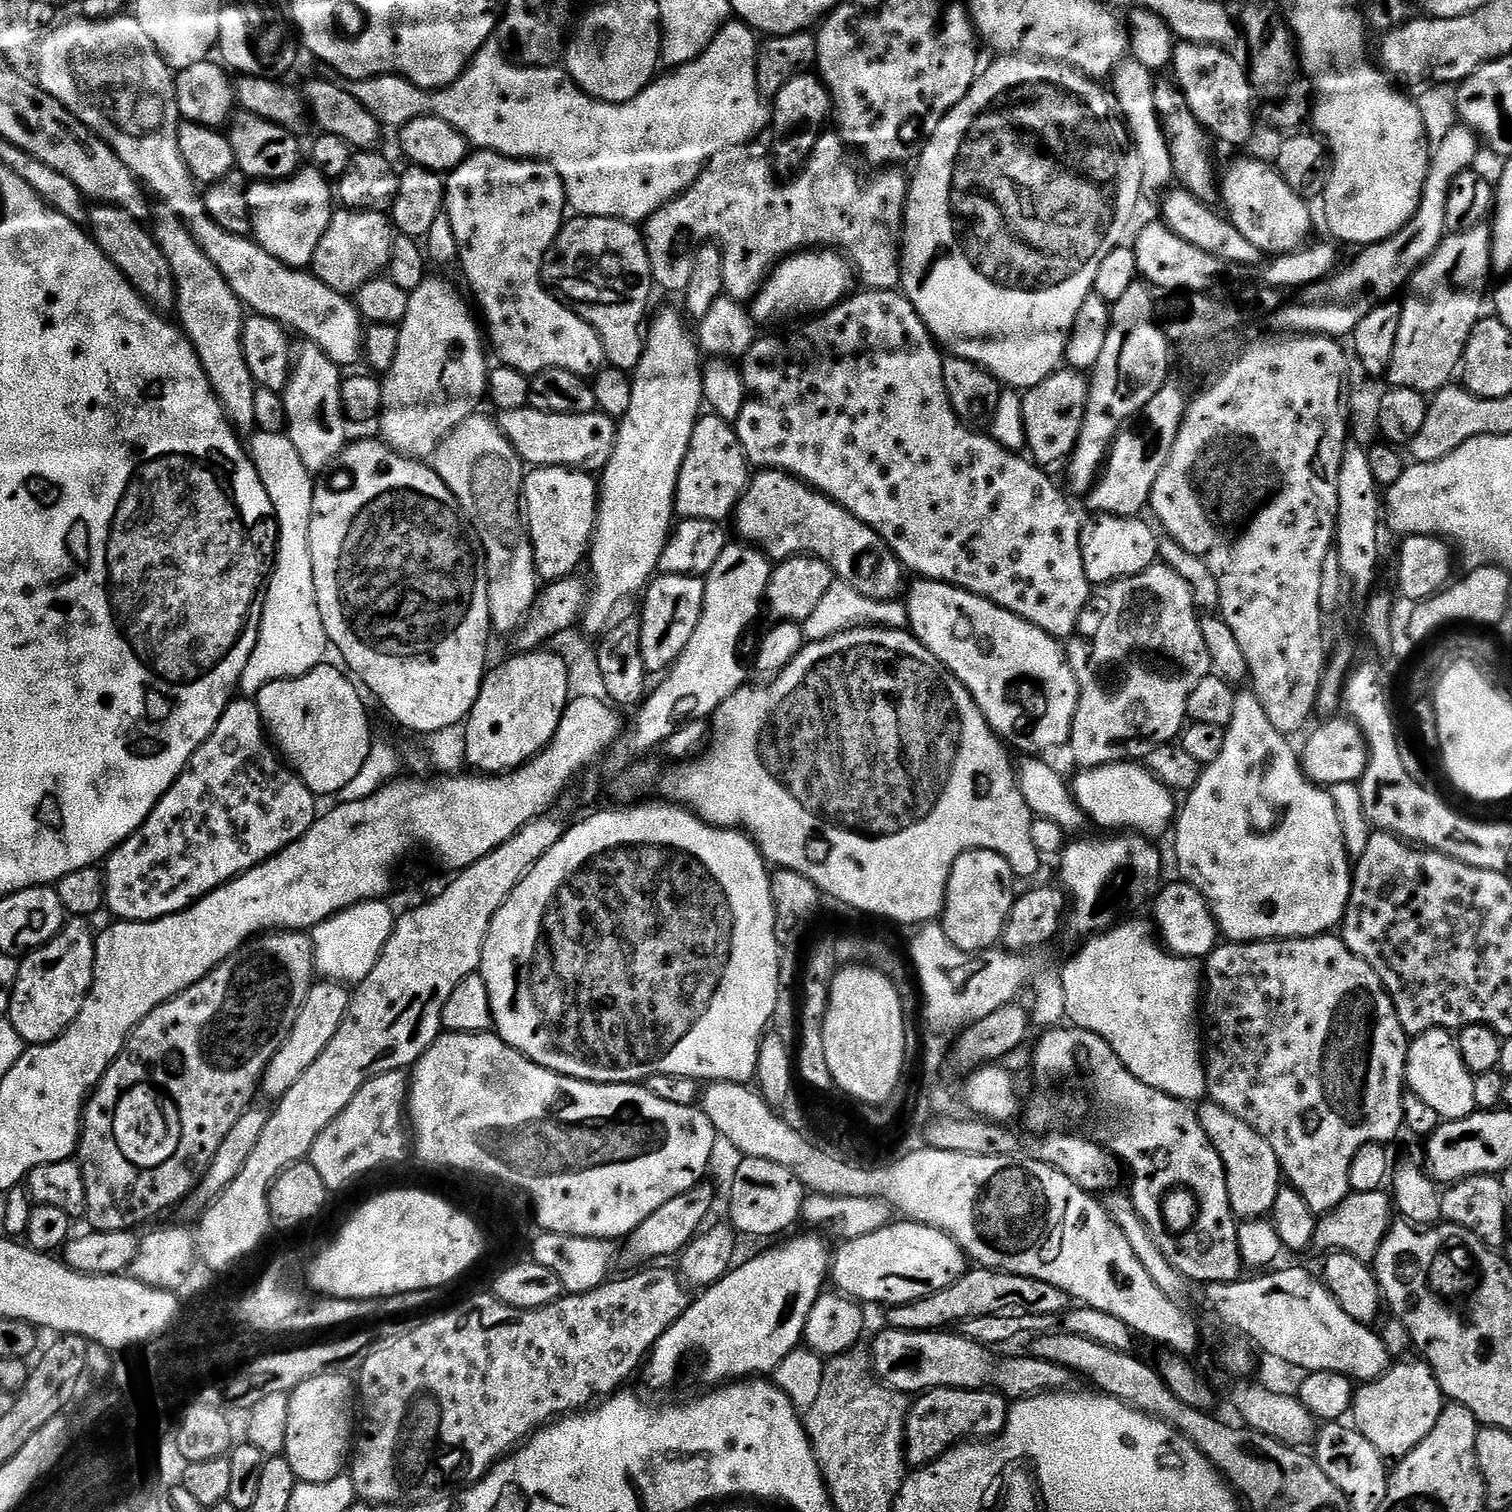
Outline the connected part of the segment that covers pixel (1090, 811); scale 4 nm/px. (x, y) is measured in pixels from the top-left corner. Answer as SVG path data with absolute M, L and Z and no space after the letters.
M1136 762L1104 764L1100 768L1077 771L1076 781L1071 781L1072 794L1087 819L1104 830L1131 830L1133 833L1157 838L1173 827L1178 815L1178 800L1147 767Z

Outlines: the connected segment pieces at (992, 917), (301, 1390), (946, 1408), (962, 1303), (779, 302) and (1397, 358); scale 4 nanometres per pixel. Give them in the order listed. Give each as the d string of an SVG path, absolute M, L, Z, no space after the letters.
M973 848L971 852L963 852L954 862L952 872L948 875L948 892L944 895L942 923L948 941L958 946L958 950L967 952L983 952L991 949L995 945L992 943L995 940L997 943L1003 937L1008 915L1017 898L1017 893L1012 892L1012 883L1014 883L1012 867L1010 862L1006 862L1006 858L985 848Z
M327 1370L320 1376L302 1382L288 1397L289 1416L286 1420L282 1455L290 1462L290 1470L294 1470L297 1481L301 1484L330 1482L330 1478L345 1475L350 1464L350 1457L354 1451L354 1384L336 1372L339 1371Z
M931 1388L929 1392L921 1392L911 1401L908 1410L908 1420L904 1424L904 1459L913 1469L923 1468L925 1464L933 1464L942 1454L946 1454L950 1449L955 1448L961 1442L972 1442L977 1438L991 1438L998 1436L1008 1421L1008 1410L1010 1401L1002 1393L986 1388Z
M969 1271L965 1279L954 1282L934 1296L889 1307L887 1327L897 1328L903 1332L935 1332L979 1316L1022 1311L1029 1311L1032 1314L1054 1314L1069 1307L1069 1296L1058 1290L1058 1286L1050 1286L1050 1282L1015 1276L1013 1272L976 1271L980 1272Z
M801 250L784 257L769 271L767 280L750 301L750 313L757 325L780 324L799 312L823 314L848 299L853 291L854 269L836 250Z
M1487 223L1474 226L1465 232L1445 235L1438 250L1434 250L1431 258L1412 275L1402 296L1404 309L1402 322L1398 326L1398 342L1394 342L1394 354L1386 373L1386 380L1389 380L1387 383L1391 387L1435 394L1441 388L1447 388L1453 383L1452 375L1455 372L1457 375L1461 367L1466 342L1474 326L1482 318L1482 313L1485 311L1484 304L1486 308L1486 293L1489 291L1488 276L1490 277L1492 272L1491 245L1492 230Z

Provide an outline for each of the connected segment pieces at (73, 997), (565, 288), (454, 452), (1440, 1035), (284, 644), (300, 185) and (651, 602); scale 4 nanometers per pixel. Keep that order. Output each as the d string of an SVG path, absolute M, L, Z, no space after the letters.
M73 916L64 929L43 948L35 948L19 961L16 983L11 985L12 1001L6 1019L14 1026L25 1045L49 1044L63 1036L78 1018L92 989L92 975L96 961L96 936L87 919Z
M573 215L544 255L540 279L602 338L605 361L615 371L635 370L644 353L646 336L642 329L649 315L648 299L654 293L644 233L635 223L613 216Z
M473 414L467 416L459 426L448 435L447 438L438 446L434 457L434 467L437 474L446 482L446 486L454 494L454 498L460 503L460 507L466 517L467 523L474 529L475 535L479 536L481 545L484 549L484 561L488 567L488 601L490 602L490 618L492 619L493 629L497 633L509 632L515 633L520 625L528 619L528 612L532 608L538 595L538 577L536 575L536 563L534 562L534 550L532 549L532 539L528 537L528 525L525 517L522 515L522 497L524 494L524 477L526 475L526 465L520 456L514 450L514 446L504 437L499 423L488 416Z
M1447 1028L1426 1030L1409 1043L1408 1065L1404 1071L1404 1079L1407 1089L1418 1094L1418 1098L1422 1098L1422 1102L1427 1102L1439 1114L1441 1121L1461 1120L1477 1111L1474 1098L1476 1076L1466 1066L1466 1062L1462 1058L1462 1050L1456 1045L1456 1036Z
M284 432L252 433L250 455L258 470L270 502L274 502L276 523L280 525L280 538L276 550L276 562L268 577L264 594L264 609L258 642L238 685L245 697L255 698L270 682L293 680L314 670L330 652L328 635L322 626L322 614L318 614L318 598L314 590L314 566L310 562L310 518L314 476L306 462L294 450L294 442Z
M301 167L295 176L275 182L252 182L248 185L248 205L252 211L252 236L278 262L287 268L307 269L314 250L334 211L334 188L317 168Z
M657 575L643 593L644 609L638 613L640 637L642 638L642 662L645 673L660 672L664 674L677 663L682 654L690 646L690 637L698 630L698 618L704 616L704 580L699 576L665 576Z

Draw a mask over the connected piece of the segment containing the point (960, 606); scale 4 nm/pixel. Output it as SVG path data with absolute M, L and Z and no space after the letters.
M916 578L913 581L906 592L912 635L918 642L922 642L922 646L926 646L926 650L930 650L930 654L934 654L934 658L938 658L940 664L964 683L965 690L982 710L992 731L1013 749L1021 748L1024 754L1048 754L1044 752L1060 748L1063 744L1065 747L1072 739L1080 687L1073 665L1068 665L1060 649L1061 641L972 592L937 580Z

